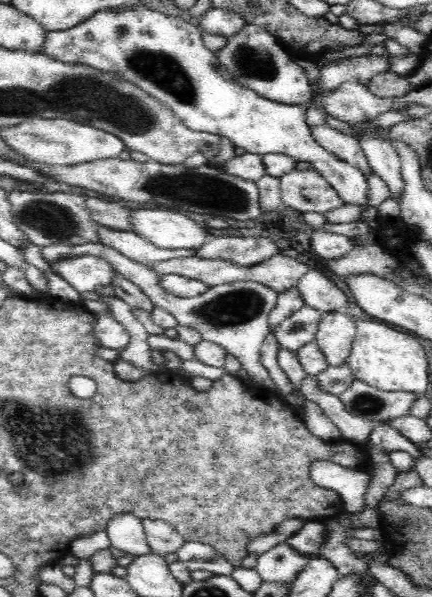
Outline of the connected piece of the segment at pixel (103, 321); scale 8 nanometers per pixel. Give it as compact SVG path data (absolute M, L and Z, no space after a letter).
M94 314L93 331L101 347L123 351L130 342L131 336L119 321L111 314Z

